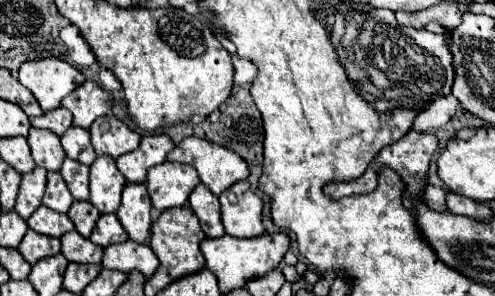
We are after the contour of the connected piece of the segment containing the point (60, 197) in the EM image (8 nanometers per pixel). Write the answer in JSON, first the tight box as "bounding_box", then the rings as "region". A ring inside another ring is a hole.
{"bounding_box":[42,173,74,213],"region":[[[48,173],[48,185],[46,185],[42,205],[46,205],[48,209],[54,209],[58,213],[66,213],[72,203],[74,203],[74,197],[70,195],[62,175],[60,173]]]}

